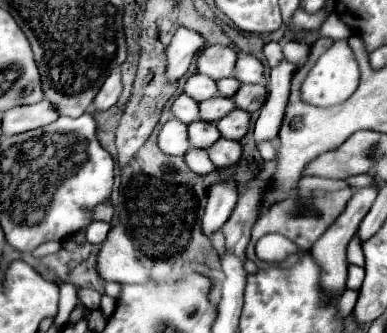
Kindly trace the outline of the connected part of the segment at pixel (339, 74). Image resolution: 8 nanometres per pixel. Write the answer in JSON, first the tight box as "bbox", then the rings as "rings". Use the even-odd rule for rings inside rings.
{"bbox":[302,40,358,106],"rings":[[[336,40],[322,56],[320,60],[314,64],[314,68],[310,70],[308,78],[302,84],[302,100],[312,104],[312,106],[334,106],[340,104],[344,100],[348,100],[354,90],[358,88],[358,64],[354,60],[354,54],[348,46],[348,40]]]}

